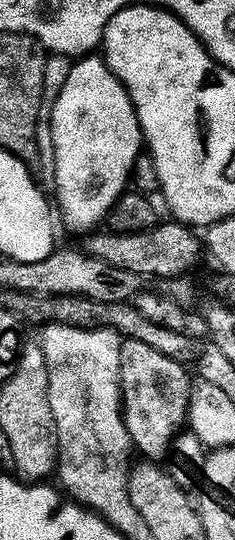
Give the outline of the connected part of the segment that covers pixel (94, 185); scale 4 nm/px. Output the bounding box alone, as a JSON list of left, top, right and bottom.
[52,55,142,231]

